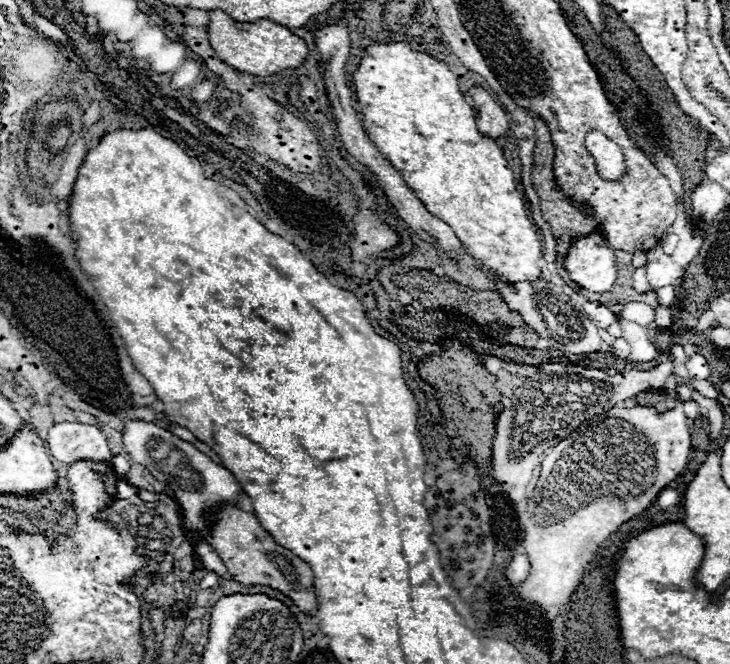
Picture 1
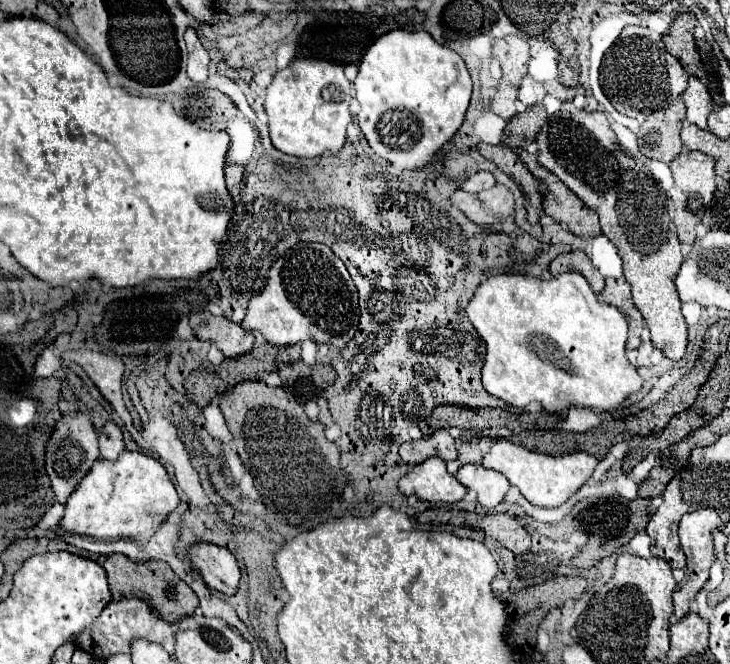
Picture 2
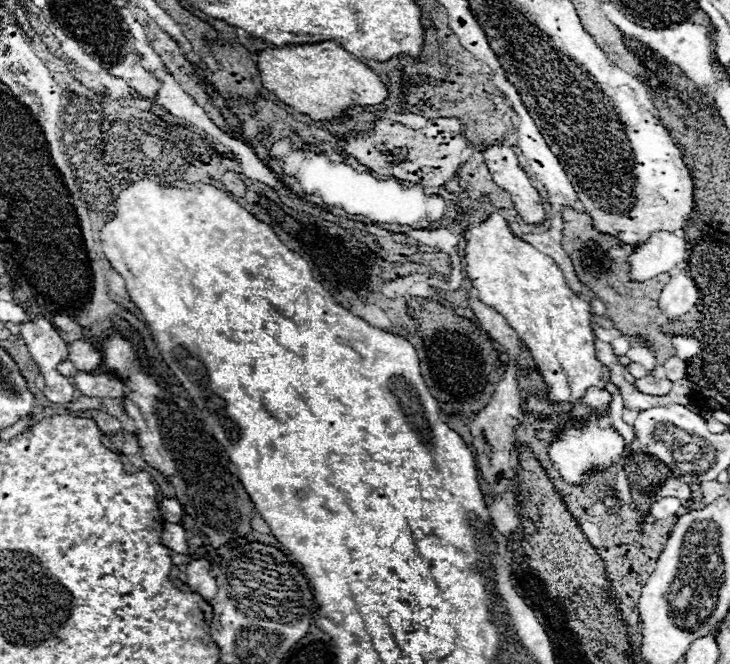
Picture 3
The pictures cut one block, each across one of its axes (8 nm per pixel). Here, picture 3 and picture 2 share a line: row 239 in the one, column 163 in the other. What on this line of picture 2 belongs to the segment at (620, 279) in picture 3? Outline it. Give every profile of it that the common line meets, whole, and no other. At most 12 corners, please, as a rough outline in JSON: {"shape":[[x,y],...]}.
{"shape":[[98,556],[114,600],[144,598],[166,620],[192,614],[196,594],[158,560]]}

